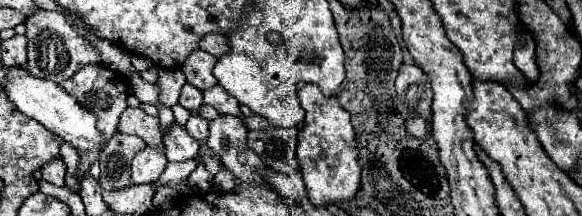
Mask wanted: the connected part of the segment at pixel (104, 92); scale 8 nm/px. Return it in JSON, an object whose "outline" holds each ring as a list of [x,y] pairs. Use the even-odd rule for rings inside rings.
{"outline":[[[99,64],[99,66],[85,66],[79,74],[69,78],[67,82],[61,82],[61,86],[71,94],[83,108],[91,110],[99,118],[99,130],[103,130],[105,140],[109,140],[117,132],[117,122],[123,110],[127,108],[127,96],[129,96],[129,86],[125,76],[113,72],[111,68]]]}

